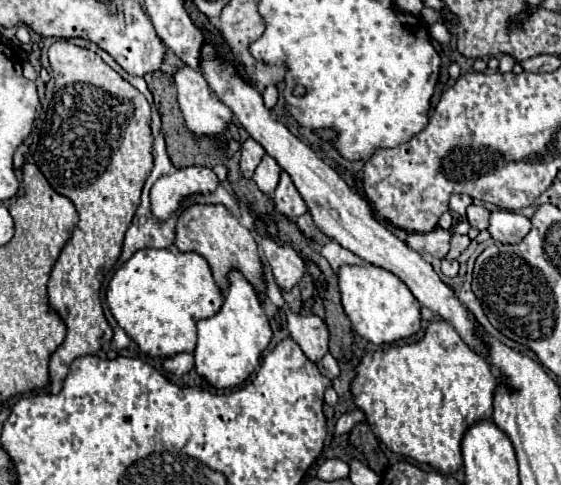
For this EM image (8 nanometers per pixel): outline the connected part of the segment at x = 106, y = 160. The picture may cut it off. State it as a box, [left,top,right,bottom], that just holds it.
[34,41,154,395]

